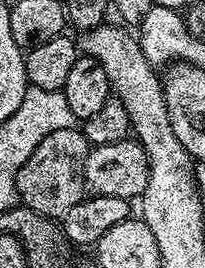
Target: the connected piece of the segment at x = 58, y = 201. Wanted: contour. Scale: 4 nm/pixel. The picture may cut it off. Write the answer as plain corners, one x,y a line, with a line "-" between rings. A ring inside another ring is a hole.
81,127
56,130
32,150
28,162
20,166
16,174
16,190
23,208
36,210
36,214
51,218
61,218
65,212
72,210
88,192
86,181
82,179
86,156
92,145
86,141

